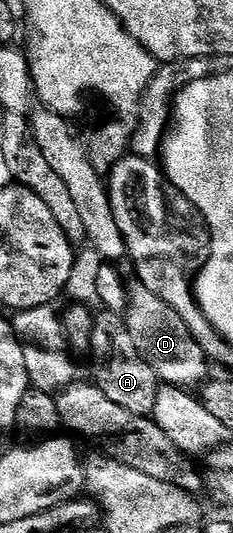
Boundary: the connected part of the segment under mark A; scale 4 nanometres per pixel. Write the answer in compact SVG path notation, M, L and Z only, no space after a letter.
M102 309L95 314L88 358L94 366L92 382L104 391L104 397L129 413L153 416L160 380L148 361L138 355L132 333L128 333L125 318L119 312Z

